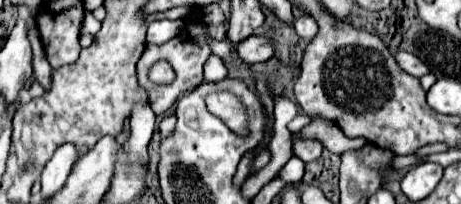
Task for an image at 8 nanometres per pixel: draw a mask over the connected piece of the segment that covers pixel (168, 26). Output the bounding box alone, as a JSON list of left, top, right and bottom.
[147,19,185,43]

